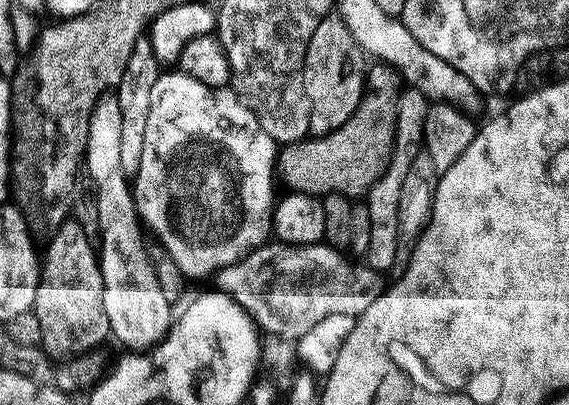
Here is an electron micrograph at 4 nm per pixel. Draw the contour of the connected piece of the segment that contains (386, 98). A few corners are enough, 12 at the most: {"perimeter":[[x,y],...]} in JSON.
{"perimeter":[[365,71],[341,129],[284,146],[300,195],[366,196],[395,148],[401,76]]}

